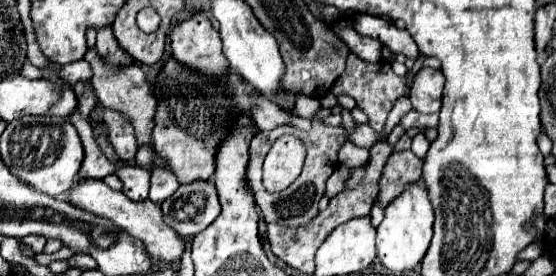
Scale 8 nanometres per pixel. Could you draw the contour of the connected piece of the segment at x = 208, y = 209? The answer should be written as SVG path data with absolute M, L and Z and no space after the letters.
M212 181L180 185L178 191L162 203L162 211L180 235L194 237L220 215L216 187Z

